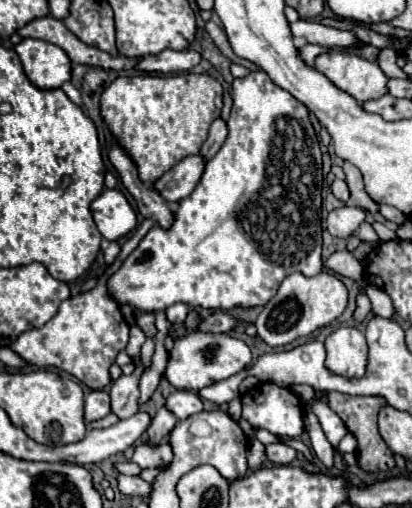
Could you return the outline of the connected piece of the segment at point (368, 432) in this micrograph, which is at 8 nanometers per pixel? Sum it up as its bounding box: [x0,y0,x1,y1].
[326,391,396,473]

